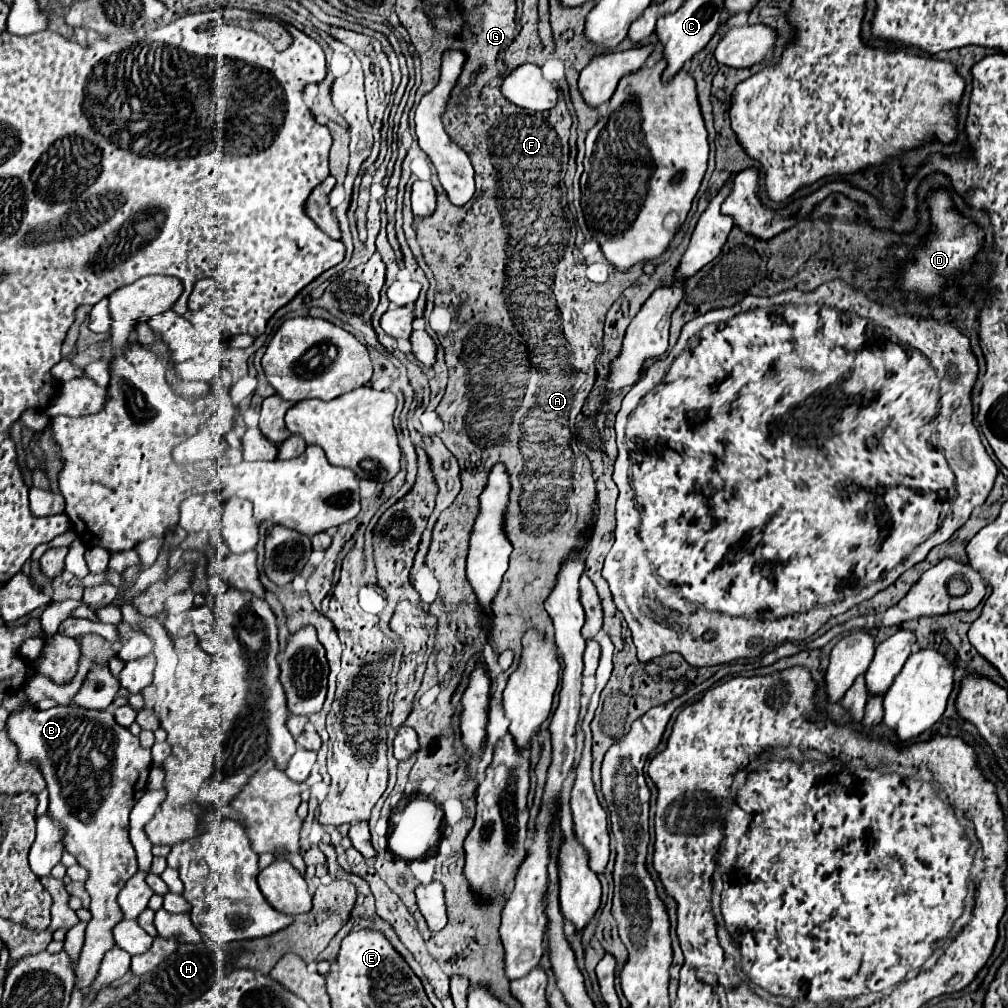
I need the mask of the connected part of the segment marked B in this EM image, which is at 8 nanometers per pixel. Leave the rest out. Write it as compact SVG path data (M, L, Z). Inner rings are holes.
M72 704L34 710L30 714L30 710L24 708L10 714L6 730L20 750L20 762L40 764L50 792L48 812L54 820L66 826L66 852L76 856L78 864L90 872L86 890L92 898L88 908L92 918L86 926L84 946L76 962L76 988L82 992L84 1002L92 1002L96 994L90 992L90 986L104 954L116 946L112 928L122 920L116 896L138 870L136 852L128 838L128 816L146 790L152 756L128 728L116 724L108 710L84 710Z

